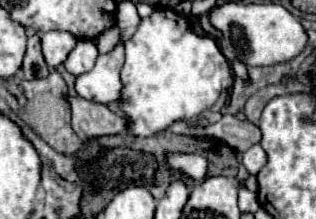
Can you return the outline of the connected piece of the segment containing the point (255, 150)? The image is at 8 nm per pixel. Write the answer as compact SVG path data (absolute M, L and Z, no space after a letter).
M253 145L243 153L243 165L251 175L257 175L265 163L267 163L267 153L263 151L261 145Z

